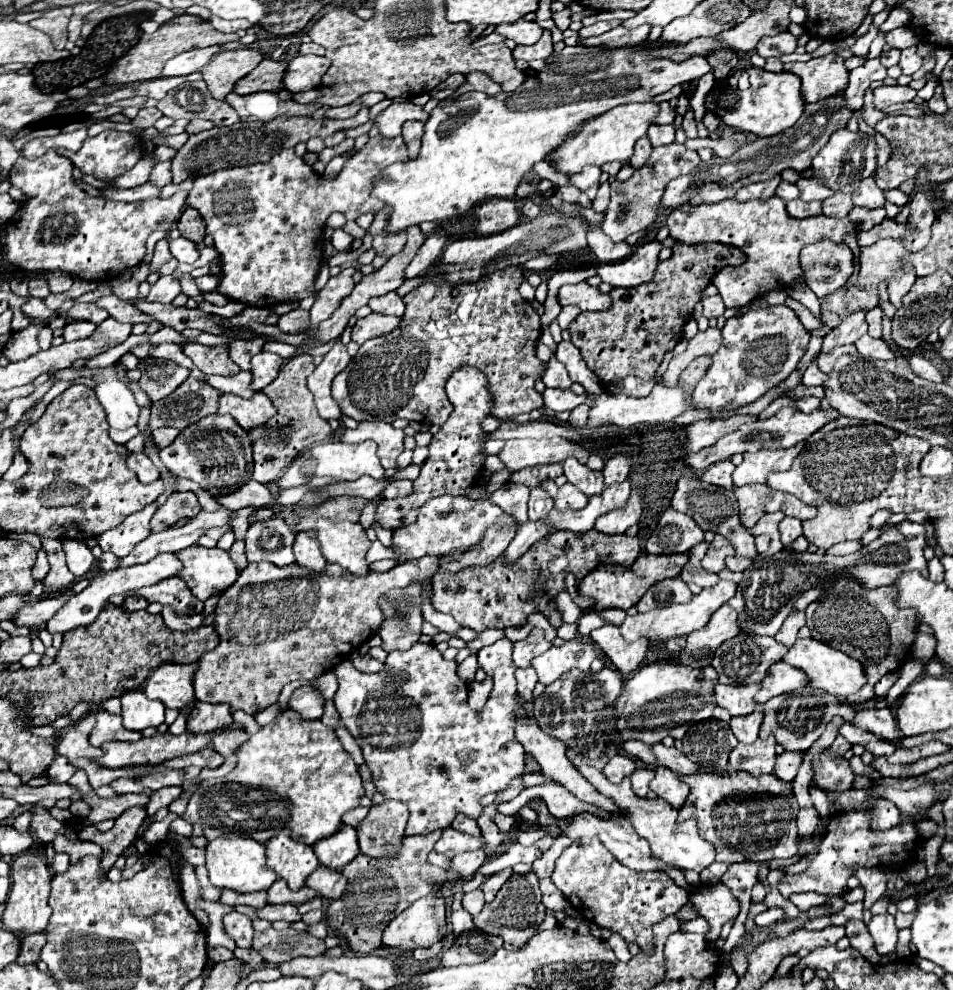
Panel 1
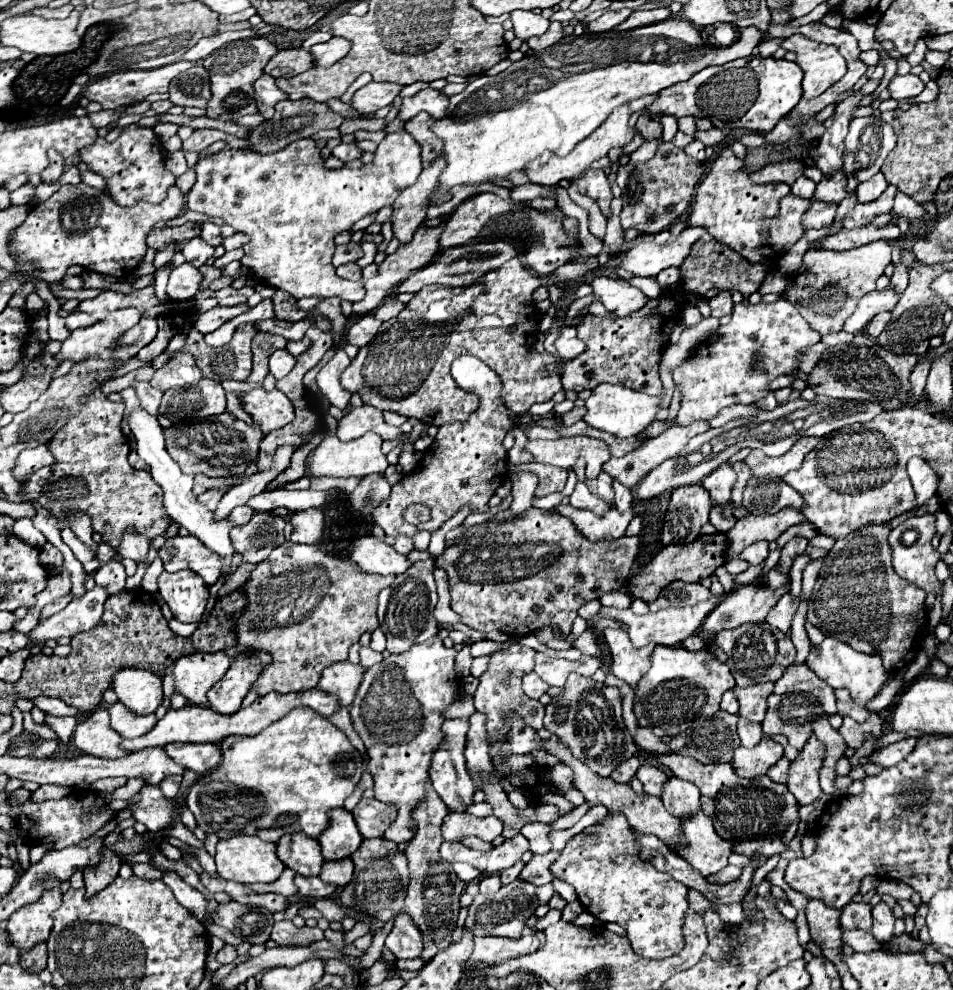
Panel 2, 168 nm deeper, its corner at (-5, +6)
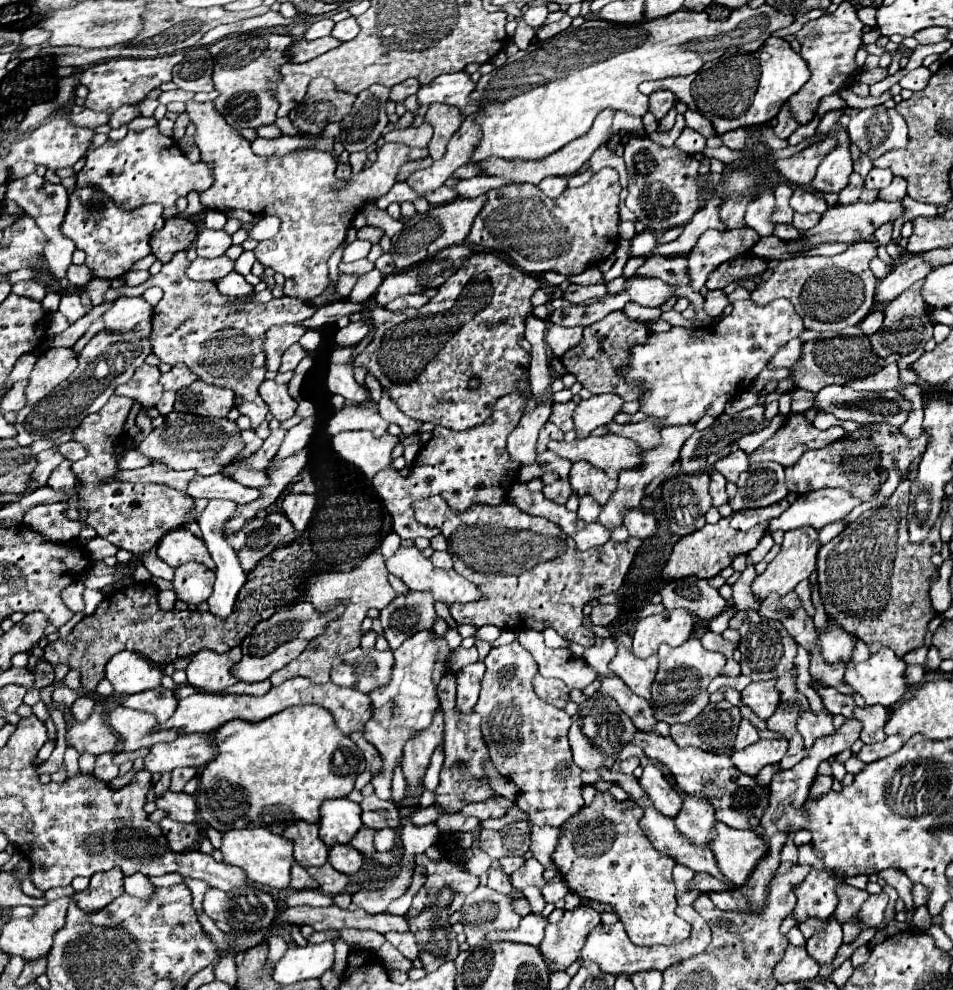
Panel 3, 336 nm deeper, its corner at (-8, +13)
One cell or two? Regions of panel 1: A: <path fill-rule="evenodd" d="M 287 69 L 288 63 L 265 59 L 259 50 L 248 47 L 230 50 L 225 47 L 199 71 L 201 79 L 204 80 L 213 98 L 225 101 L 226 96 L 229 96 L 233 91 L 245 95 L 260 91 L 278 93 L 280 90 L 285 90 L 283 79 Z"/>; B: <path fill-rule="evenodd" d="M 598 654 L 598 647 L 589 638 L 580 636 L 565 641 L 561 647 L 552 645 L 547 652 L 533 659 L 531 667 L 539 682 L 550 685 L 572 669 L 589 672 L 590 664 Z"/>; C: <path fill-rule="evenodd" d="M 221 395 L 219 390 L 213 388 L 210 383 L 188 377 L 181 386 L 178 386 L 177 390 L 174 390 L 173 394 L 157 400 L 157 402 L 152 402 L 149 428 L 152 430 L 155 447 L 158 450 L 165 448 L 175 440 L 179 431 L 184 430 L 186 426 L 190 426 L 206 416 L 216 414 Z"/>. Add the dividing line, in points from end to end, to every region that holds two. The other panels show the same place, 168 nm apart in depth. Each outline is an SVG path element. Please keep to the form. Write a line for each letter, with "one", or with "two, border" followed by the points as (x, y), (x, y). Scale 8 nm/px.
A: two, border (264, 59), (233, 87), (234, 90)
B: one
C: two, border (152, 431), (156, 427), (163, 426), (174, 427), (178, 431)

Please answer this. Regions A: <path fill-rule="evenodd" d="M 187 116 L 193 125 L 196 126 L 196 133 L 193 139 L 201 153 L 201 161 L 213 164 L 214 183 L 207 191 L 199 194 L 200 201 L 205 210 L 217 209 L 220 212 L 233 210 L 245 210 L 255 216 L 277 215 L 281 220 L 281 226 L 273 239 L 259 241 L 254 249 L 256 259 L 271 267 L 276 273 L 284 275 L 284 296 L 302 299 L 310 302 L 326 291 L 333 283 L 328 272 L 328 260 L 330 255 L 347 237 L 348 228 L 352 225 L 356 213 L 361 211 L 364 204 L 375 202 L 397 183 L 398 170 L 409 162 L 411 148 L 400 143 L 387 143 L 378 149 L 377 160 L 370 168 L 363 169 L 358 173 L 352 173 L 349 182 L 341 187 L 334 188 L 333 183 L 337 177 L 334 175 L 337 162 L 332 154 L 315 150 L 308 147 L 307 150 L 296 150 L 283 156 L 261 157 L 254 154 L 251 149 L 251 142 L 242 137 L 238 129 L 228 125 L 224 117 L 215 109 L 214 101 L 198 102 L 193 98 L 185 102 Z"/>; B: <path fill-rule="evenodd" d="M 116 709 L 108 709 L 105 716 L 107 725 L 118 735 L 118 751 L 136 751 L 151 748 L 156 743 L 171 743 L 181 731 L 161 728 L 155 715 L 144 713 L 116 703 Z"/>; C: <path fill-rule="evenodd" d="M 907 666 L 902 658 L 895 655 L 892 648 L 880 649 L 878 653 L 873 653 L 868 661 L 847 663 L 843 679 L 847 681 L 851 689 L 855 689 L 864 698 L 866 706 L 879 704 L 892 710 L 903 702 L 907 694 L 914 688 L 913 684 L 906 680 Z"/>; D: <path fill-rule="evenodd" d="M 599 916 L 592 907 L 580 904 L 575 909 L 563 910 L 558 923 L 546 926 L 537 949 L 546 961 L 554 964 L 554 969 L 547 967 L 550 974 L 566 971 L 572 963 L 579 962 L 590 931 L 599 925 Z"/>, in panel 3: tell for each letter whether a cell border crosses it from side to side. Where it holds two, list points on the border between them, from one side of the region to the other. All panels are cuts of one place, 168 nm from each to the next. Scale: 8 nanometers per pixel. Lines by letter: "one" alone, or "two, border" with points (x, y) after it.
A: one
B: one
C: one
D: one

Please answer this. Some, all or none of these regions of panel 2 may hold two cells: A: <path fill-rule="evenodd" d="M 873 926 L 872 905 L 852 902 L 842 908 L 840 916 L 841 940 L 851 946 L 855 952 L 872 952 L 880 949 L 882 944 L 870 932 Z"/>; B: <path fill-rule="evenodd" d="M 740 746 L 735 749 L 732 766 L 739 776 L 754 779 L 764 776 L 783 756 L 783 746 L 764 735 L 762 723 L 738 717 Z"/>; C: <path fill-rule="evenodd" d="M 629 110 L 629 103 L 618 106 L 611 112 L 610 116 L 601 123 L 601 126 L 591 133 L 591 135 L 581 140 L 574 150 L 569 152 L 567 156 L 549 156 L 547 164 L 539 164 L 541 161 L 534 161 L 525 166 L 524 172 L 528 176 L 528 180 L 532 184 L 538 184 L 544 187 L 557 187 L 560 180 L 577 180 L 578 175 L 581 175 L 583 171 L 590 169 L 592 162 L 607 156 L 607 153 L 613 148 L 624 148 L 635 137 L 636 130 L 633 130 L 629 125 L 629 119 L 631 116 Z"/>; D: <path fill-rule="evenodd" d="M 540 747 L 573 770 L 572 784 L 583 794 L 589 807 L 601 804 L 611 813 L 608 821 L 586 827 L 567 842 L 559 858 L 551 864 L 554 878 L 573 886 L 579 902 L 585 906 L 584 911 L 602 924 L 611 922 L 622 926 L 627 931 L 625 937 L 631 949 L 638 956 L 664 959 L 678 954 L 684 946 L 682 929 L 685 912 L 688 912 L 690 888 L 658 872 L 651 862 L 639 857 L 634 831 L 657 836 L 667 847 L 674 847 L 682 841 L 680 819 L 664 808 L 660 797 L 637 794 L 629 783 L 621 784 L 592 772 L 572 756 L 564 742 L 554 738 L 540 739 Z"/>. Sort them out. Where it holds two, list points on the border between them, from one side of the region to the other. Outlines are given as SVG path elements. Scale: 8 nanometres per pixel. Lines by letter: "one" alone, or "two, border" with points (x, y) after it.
A: two, border (840, 927), (855, 928), (869, 931)
B: two, border (763, 734), (750, 747), (740, 745)
C: one
D: two, border (611, 813), (621, 813), (633, 831)

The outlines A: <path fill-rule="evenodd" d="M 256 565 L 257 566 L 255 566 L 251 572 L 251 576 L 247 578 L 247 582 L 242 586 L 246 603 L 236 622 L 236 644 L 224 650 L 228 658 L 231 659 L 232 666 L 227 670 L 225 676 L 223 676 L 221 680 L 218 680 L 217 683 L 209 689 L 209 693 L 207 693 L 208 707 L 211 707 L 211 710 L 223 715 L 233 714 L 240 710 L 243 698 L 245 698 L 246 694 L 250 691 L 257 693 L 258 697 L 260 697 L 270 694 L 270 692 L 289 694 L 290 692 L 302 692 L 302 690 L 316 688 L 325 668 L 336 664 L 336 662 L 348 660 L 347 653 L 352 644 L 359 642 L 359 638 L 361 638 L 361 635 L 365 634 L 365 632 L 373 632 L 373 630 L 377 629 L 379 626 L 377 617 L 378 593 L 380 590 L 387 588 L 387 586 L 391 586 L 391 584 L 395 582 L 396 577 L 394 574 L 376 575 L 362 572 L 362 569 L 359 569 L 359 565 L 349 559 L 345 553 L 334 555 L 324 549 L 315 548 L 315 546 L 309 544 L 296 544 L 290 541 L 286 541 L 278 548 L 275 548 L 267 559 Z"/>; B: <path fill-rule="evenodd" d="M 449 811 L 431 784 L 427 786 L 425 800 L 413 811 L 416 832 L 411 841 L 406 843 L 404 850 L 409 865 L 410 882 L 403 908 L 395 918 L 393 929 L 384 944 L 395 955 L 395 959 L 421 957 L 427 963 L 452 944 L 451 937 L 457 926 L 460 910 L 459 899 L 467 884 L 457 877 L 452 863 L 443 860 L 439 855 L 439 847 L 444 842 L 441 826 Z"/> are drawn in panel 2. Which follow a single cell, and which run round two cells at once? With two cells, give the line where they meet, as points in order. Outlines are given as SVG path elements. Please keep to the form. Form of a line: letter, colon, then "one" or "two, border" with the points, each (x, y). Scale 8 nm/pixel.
A: two, border (232, 661), (242, 653), (254, 651), (263, 652), (269, 658), (250, 690)
B: two, border (400, 913), (405, 912), (422, 933), (423, 947), (420, 956)

